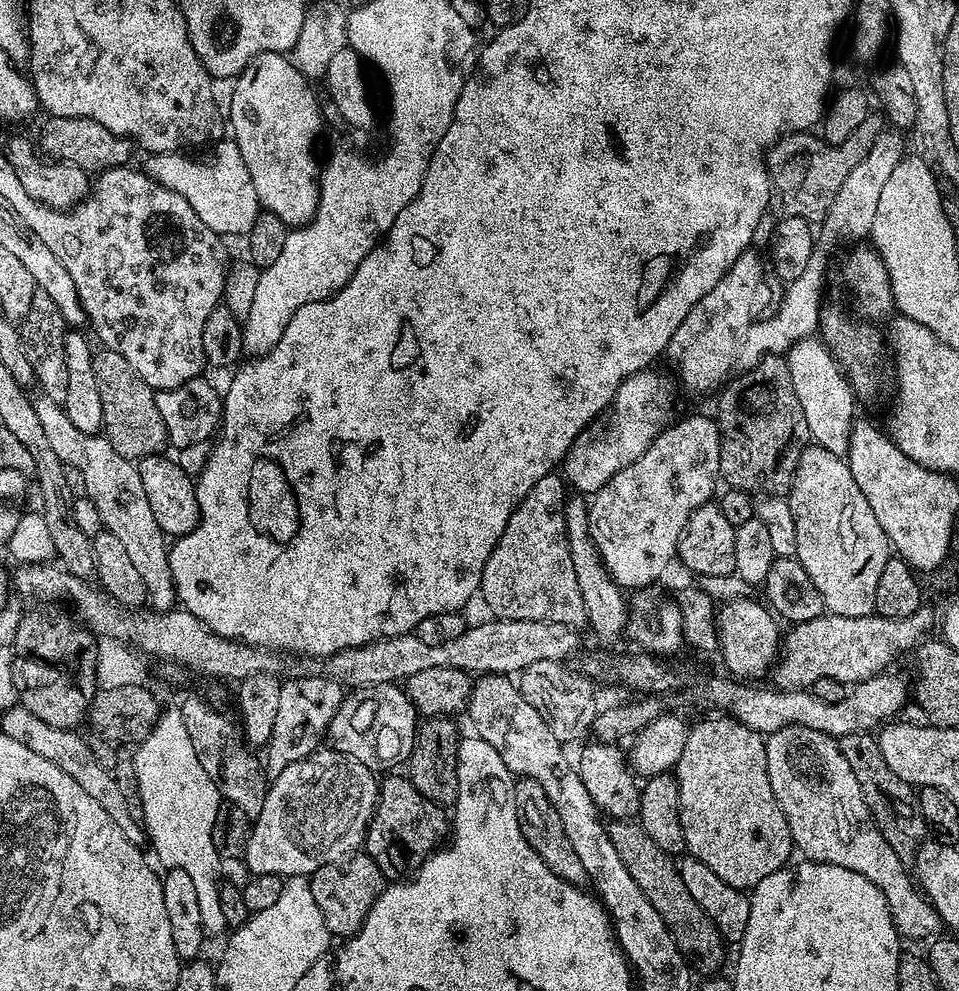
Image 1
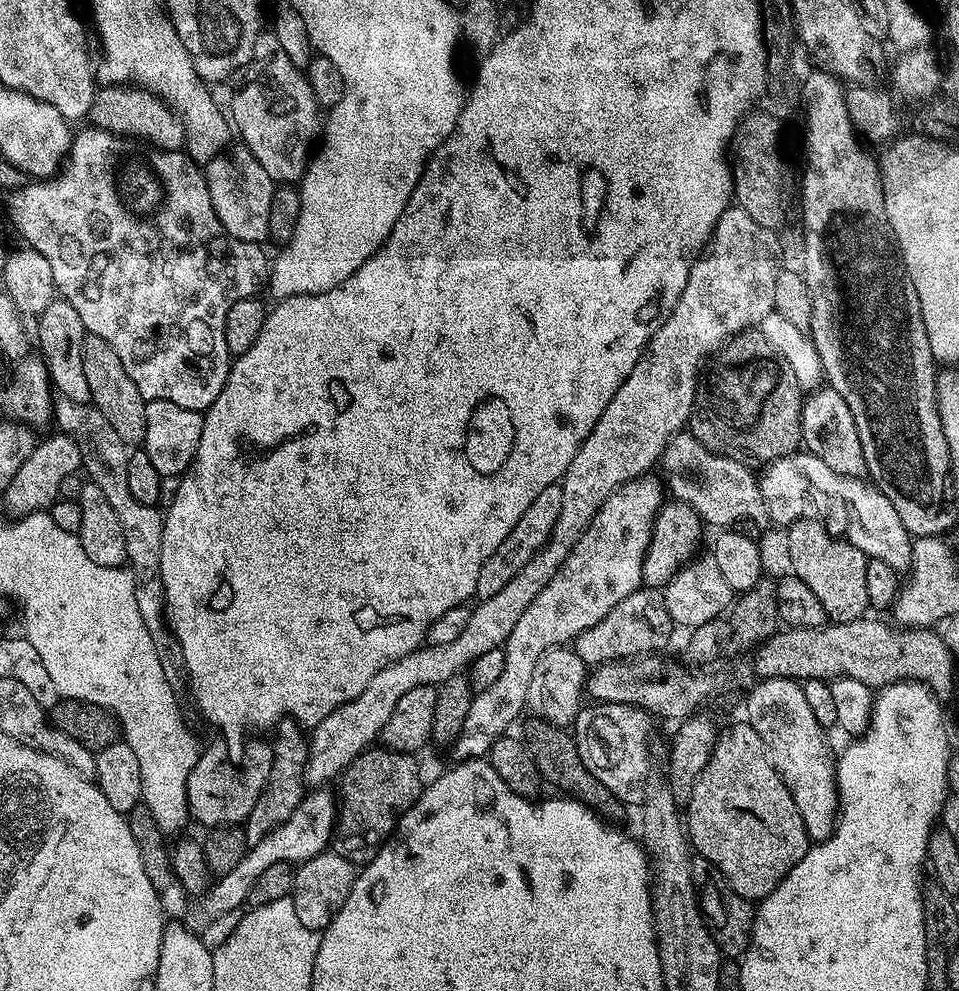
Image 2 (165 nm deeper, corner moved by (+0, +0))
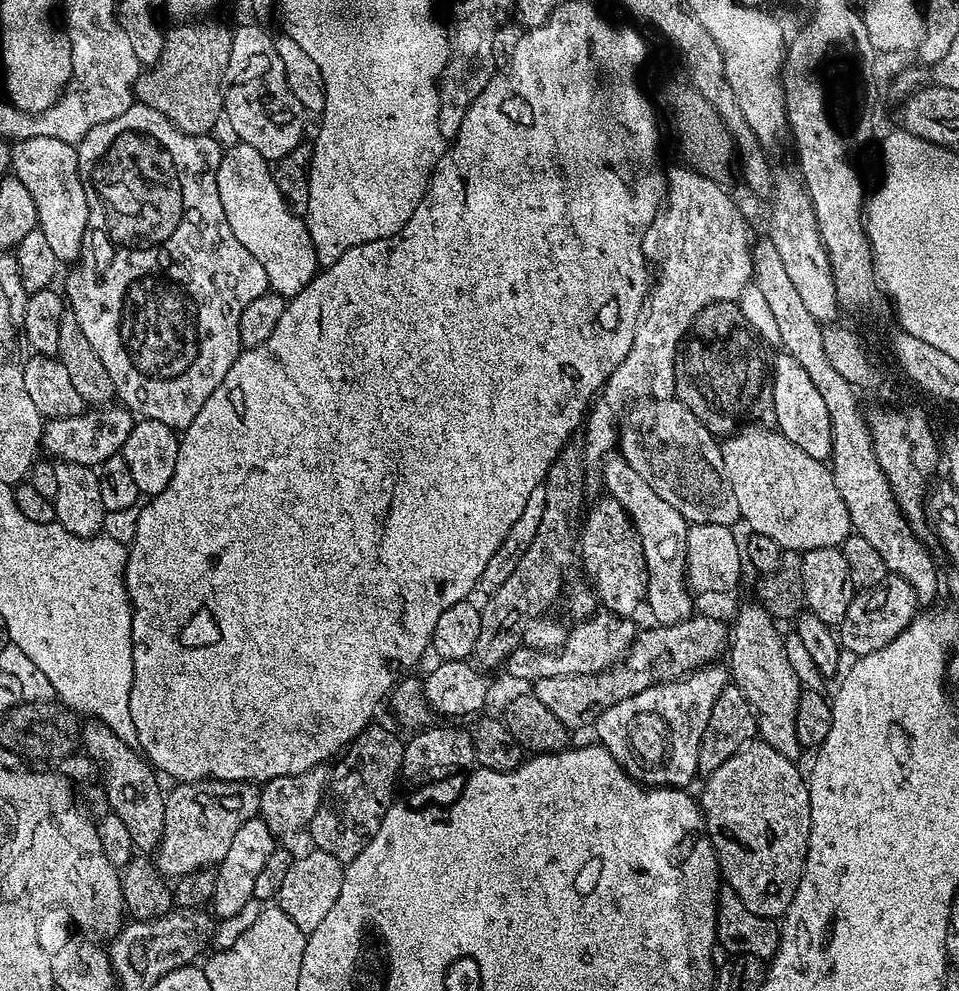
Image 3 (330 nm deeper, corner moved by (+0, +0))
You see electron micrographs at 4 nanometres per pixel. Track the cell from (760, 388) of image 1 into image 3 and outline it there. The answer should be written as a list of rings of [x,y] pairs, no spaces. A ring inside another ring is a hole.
[[[720,302],[718,304],[711,304],[696,315],[696,320],[693,322],[691,331],[693,333],[700,332],[695,336],[695,334],[689,335],[685,339],[679,353],[678,359],[676,361],[676,395],[675,399],[681,400],[684,405],[689,408],[689,410],[694,413],[700,419],[705,426],[707,426],[712,435],[717,438],[727,438],[737,431],[740,416],[744,416],[748,412],[748,408],[752,408],[757,404],[758,407],[767,409],[772,402],[772,385],[770,383],[770,360],[764,357],[764,351],[766,351],[765,345],[762,343],[759,336],[749,328],[748,324],[742,318],[740,313],[740,305],[736,302]]]

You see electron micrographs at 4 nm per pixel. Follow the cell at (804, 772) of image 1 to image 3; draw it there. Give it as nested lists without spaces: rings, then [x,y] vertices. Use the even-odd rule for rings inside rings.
[[[759,602],[744,604],[736,612],[736,621],[730,624],[730,680],[750,702],[756,716],[756,730],[759,739],[774,746],[778,754],[796,760],[802,749],[794,722],[798,715],[798,698],[802,685],[786,658],[784,636],[779,632],[777,621]]]

